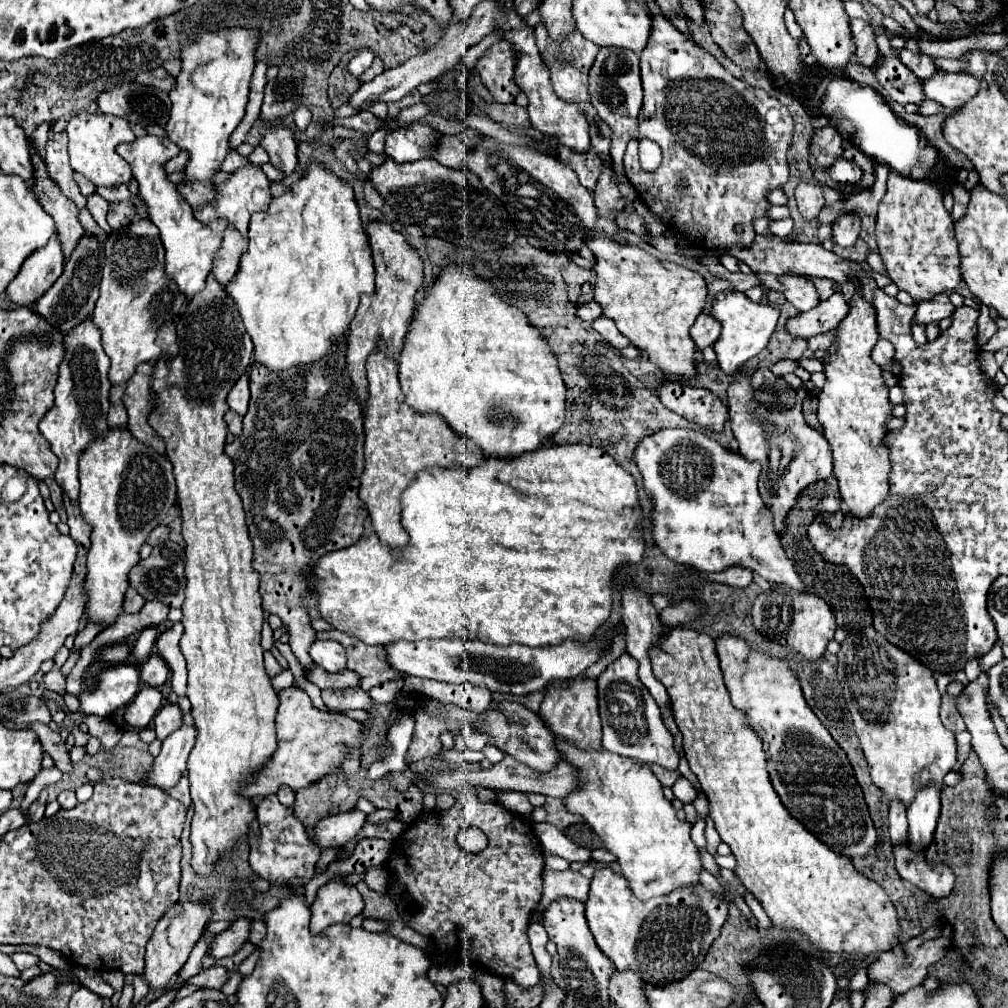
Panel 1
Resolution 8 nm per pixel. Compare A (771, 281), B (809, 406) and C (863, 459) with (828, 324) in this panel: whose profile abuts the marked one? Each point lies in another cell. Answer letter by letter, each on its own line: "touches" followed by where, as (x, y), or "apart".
A: touches (810, 308)
B: apart
C: touches (843, 317)

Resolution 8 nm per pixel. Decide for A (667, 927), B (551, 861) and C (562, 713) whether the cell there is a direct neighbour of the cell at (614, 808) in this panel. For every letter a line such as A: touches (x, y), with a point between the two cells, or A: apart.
A: touches (654, 896)
B: apart
C: touches (576, 744)

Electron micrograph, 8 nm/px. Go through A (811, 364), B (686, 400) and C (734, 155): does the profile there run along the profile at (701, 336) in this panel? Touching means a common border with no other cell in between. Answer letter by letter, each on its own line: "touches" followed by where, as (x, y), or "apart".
A: apart
B: apart
C: apart

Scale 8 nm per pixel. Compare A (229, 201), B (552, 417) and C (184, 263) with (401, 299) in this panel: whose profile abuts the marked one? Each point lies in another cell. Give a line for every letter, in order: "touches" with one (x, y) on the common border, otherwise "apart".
A: apart
B: touches (407, 329)
C: apart

